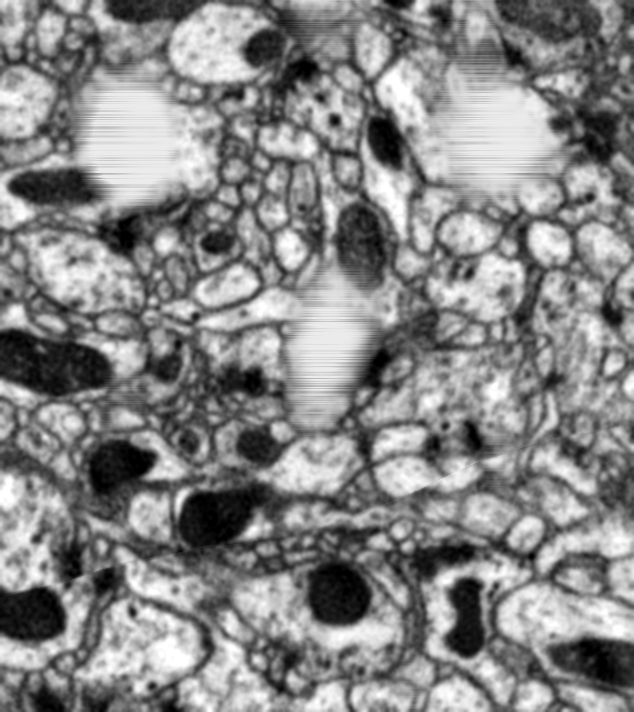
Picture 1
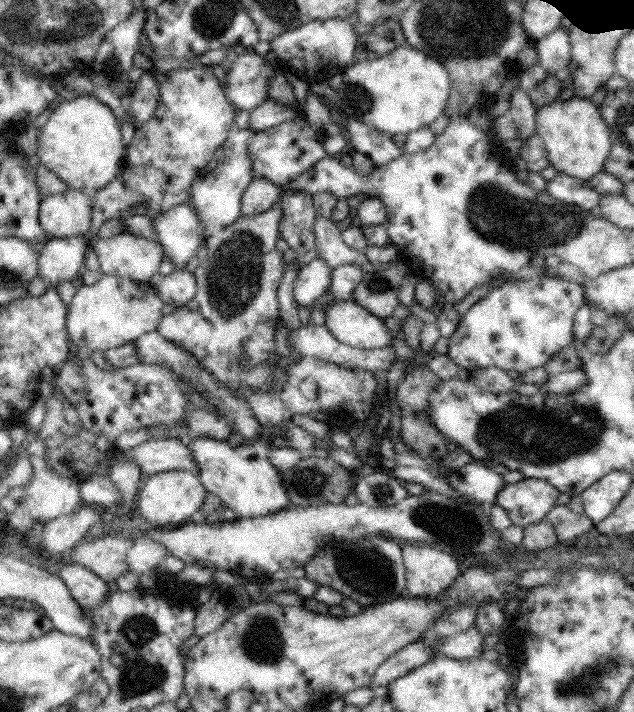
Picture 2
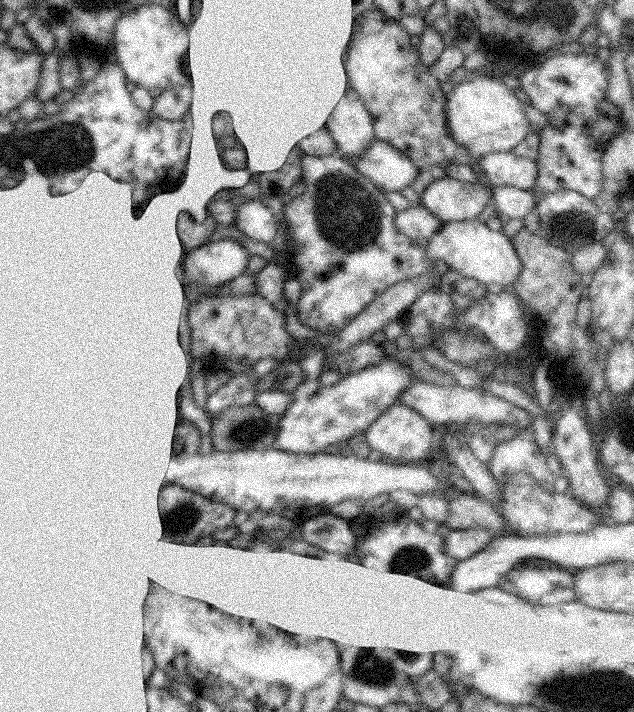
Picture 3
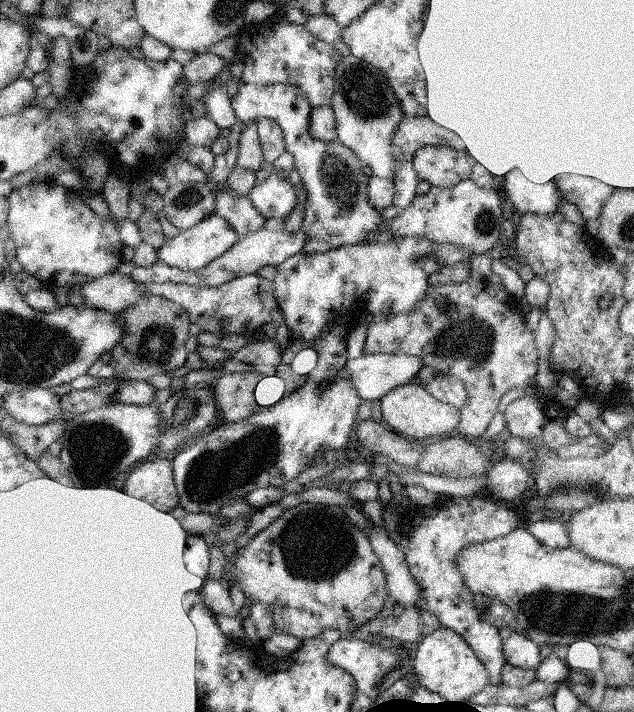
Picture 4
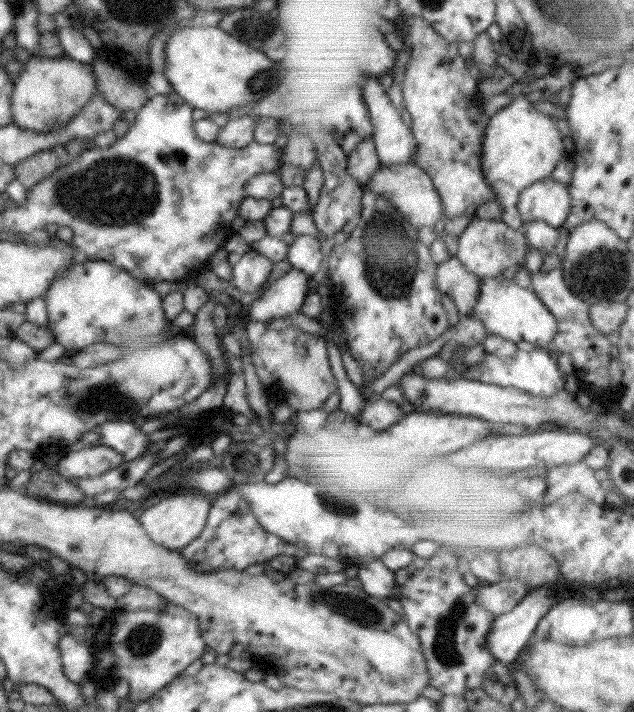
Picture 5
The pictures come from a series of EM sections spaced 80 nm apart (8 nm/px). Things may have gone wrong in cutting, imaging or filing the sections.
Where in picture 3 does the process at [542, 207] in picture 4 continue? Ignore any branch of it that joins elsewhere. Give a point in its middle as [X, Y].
[513, 202]

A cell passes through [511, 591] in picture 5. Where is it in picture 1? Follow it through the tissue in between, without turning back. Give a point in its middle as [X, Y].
[524, 539]

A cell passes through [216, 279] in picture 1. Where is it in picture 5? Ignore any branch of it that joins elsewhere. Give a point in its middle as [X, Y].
[287, 296]

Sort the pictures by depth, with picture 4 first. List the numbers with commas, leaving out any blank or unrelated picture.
4, 1, 2, 3, 5

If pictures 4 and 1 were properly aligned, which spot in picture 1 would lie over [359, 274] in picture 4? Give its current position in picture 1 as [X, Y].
[371, 344]

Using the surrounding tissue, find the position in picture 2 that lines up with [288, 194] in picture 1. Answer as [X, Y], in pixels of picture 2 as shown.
[314, 234]

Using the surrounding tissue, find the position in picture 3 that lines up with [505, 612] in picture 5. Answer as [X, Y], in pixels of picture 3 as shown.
[455, 562]

